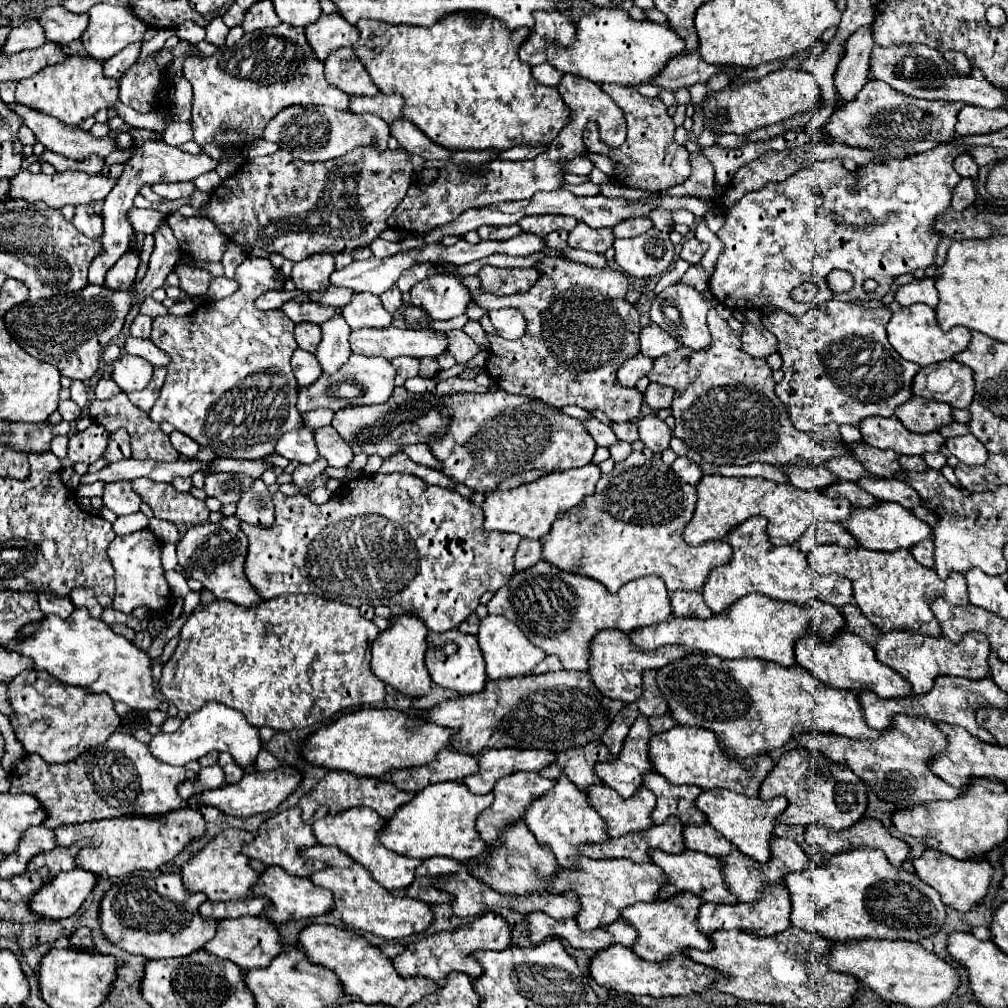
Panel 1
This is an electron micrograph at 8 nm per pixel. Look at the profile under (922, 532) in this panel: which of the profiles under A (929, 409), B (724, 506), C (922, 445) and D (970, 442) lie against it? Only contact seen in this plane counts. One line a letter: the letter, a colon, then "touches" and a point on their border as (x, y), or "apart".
A: apart
B: touches (850, 518)
C: apart
D: apart

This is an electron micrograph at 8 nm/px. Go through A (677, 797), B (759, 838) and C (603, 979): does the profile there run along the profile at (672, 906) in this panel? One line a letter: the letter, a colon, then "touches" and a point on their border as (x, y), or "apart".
A: apart
B: apart
C: touches (652, 960)

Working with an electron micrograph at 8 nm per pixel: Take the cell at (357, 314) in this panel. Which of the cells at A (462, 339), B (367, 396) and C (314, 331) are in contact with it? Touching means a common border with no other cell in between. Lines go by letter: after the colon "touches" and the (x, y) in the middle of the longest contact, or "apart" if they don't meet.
A: apart
B: apart
C: apart

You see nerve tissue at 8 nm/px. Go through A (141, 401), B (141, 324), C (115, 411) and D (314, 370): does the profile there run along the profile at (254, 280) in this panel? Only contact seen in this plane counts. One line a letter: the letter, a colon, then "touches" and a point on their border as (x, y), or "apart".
A: touches (160, 389)
B: touches (152, 328)
C: touches (153, 419)
D: touches (291, 368)

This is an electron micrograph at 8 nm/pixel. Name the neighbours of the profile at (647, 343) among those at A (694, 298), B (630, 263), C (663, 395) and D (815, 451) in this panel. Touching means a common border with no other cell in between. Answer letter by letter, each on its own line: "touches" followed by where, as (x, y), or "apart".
A: touches (666, 333)
B: apart
C: apart
D: touches (666, 353)

